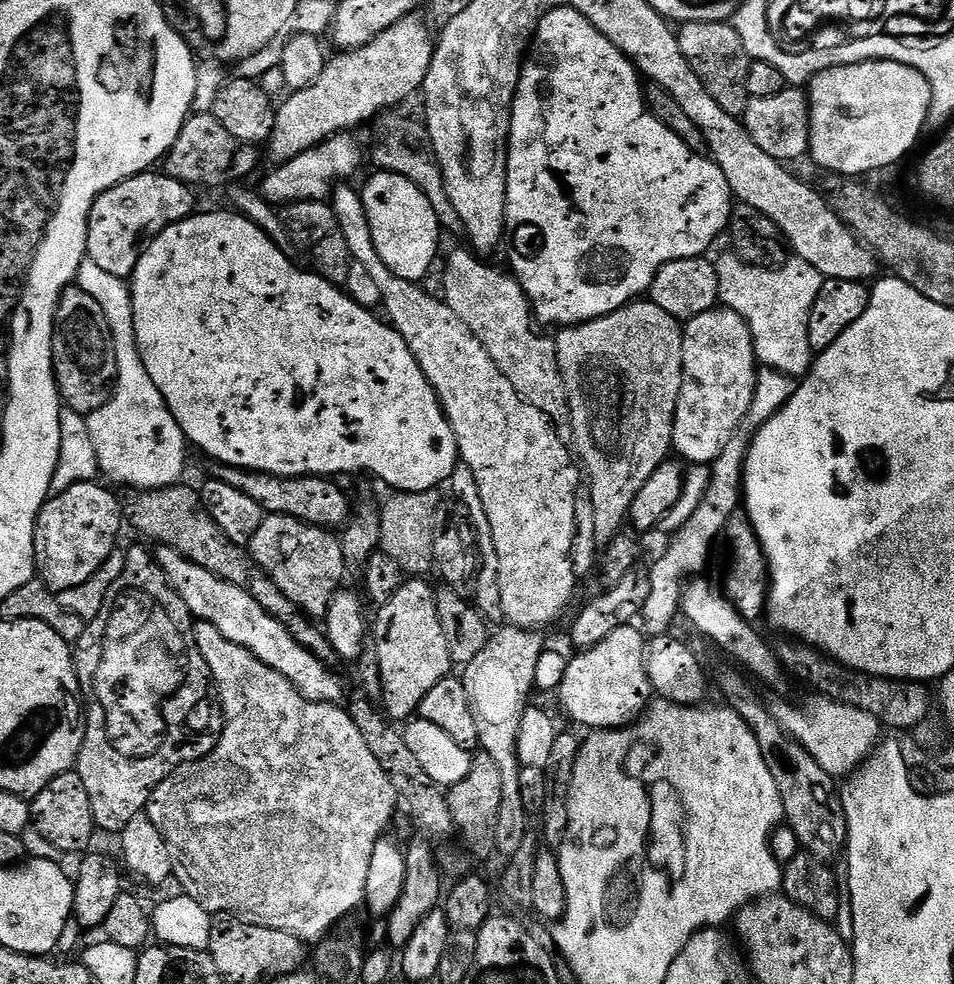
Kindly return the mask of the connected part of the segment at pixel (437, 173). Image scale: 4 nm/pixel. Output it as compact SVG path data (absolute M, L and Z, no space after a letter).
M384 114L379 117L380 137L376 140L376 149L371 149L370 160L376 163L375 167L381 172L393 172L418 186L422 194L434 206L434 214L438 214L438 222L445 233L463 233L462 218L458 218L454 205L450 202L450 194L446 194L446 186L442 178L442 170L436 161L436 155L432 144L428 140L427 127L419 119L407 120L404 116L392 116L396 114Z

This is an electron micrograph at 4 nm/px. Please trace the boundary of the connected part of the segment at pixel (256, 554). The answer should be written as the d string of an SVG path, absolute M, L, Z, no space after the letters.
M265 515L258 534L246 545L254 562L309 618L323 618L346 573L341 537L335 531L304 524L289 516Z

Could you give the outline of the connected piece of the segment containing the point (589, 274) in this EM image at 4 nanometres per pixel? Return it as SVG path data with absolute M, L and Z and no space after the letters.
M567 6L561 8L552 8L543 13L539 24L536 25L534 39L530 45L530 51L527 53L526 59L523 61L520 70L520 81L516 87L516 97L512 103L512 121L510 122L510 134L508 135L508 177L506 178L506 218L504 219L504 234L506 237L506 248L508 244L508 264L511 275L519 280L520 288L527 292L528 299L532 305L532 311L535 319L540 320L544 324L556 324L560 328L571 328L582 324L589 324L592 320L602 318L606 314L610 314L619 308L625 308L628 304L633 303L637 298L643 297L649 291L654 282L654 278L658 274L658 270L662 270L662 266L666 266L666 262L674 262L682 258L694 258L695 256L704 256L707 248L719 238L725 235L726 229L729 227L732 218L732 209L734 207L734 197L730 186L726 182L726 174L722 174L722 170L718 170L718 166L708 156L699 156L694 154L694 150L690 150L690 146L686 146L686 142L682 142L682 138L678 138L678 134L674 134L662 122L658 122L658 118L654 118L654 114L648 110L647 104L644 103L645 85L642 83L642 77L637 72L636 67L626 58L624 54L608 38L598 34L594 30L594 26L590 26L586 18L582 18L582 14L578 14L578 10Z

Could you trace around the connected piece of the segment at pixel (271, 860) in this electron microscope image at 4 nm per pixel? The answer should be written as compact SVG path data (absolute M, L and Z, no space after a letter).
M200 622L195 625L194 631L196 648L206 662L215 695L218 697L222 727L218 732L216 748L210 755L174 769L153 790L152 797L148 800L146 814L158 830L158 834L162 834L162 842L166 846L172 863L172 876L184 887L181 888L183 895L194 898L194 902L201 904L210 914L229 912L232 915L229 917L237 921L270 930L282 930L286 934L294 934L294 938L304 941L305 945L315 945L335 929L332 927L343 916L350 915L356 907L360 908L365 903L366 878L369 873L371 855L374 854L375 843L385 835L384 827L391 822L392 814L396 808L398 809L396 791L394 786L390 786L390 778L386 778L382 766L378 766L374 754L370 754L362 734L358 731L358 726L354 726L350 714L343 707L336 708L340 706L335 703L321 704L318 700L306 700L289 680L282 678L282 674L278 674L278 670L254 658L250 650L222 638L222 634L214 630L214 626Z

